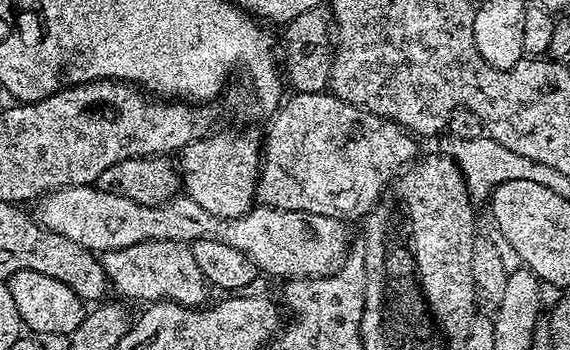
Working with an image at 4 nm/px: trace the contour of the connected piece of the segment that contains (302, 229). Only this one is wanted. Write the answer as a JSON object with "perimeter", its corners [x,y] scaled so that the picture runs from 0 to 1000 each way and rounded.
{"perimeter":[[[172,531],[109,537],[67,563],[58,626],[135,703],[179,726],[233,703],[240,691],[318,691],[330,703],[346,686],[395,691],[409,714],[423,714],[456,780],[491,789],[491,803],[535,800],[549,789],[577,789],[602,760],[612,729],[611,643],[600,629],[565,611],[498,606],[486,594],[442,591],[430,617],[389,629],[367,600],[353,600],[325,554],[309,557],[291,583],[254,589],[205,554],[184,554]]]}

